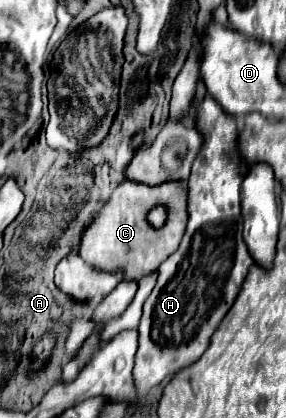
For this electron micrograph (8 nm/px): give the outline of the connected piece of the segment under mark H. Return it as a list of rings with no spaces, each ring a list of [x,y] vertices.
[[[205,95],[197,105],[195,127],[203,137],[203,145],[189,177],[187,227],[179,249],[159,267],[157,283],[143,305],[139,323],[139,349],[133,369],[139,393],[159,385],[205,353],[211,335],[231,309],[253,265],[241,237],[243,219],[239,187],[243,181],[243,167],[235,161],[235,117],[227,115],[213,97]]]

